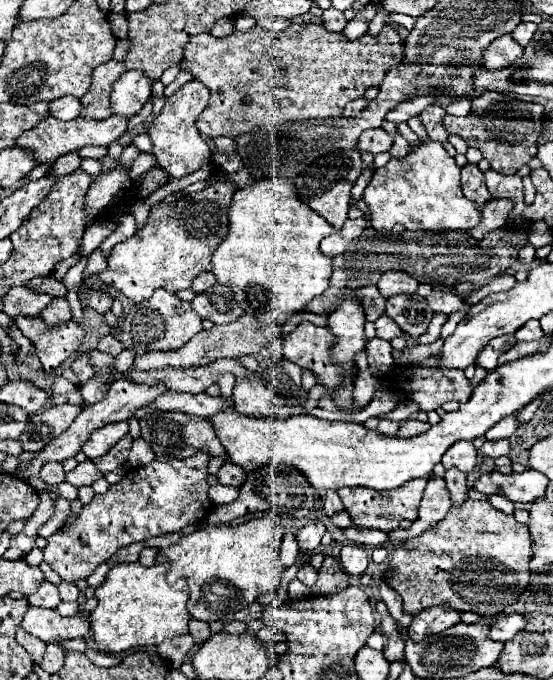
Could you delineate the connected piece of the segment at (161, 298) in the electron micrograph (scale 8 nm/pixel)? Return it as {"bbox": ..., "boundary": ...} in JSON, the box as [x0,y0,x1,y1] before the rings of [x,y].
{"bbox":[118,288,202,350],"boundary":[[[158,288],[148,300],[134,304],[122,320],[122,336],[118,338],[124,348],[138,350],[176,350],[202,330],[200,316],[192,310],[190,302],[180,300],[176,294]]]}

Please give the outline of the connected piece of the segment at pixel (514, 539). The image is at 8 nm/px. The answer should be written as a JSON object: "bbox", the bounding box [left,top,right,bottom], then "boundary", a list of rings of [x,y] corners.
{"bbox":[386,500,530,616],"boundary":[[[464,500],[460,506],[452,506],[440,524],[420,536],[406,540],[398,546],[390,558],[388,566],[396,568],[396,574],[386,582],[402,596],[404,612],[418,614],[430,606],[448,606],[460,612],[476,612],[482,616],[496,616],[504,612],[508,604],[514,604],[518,596],[528,586],[528,560],[530,560],[530,532],[524,524],[516,522],[512,514],[502,514],[494,510],[488,502]]]}

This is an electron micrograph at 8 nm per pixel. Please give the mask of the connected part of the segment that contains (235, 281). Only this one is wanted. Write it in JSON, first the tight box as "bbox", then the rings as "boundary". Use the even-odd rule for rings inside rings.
{"bbox":[212,180,334,324],"boundary":[[[260,180],[248,188],[240,188],[234,194],[230,208],[230,226],[228,236],[212,254],[212,272],[216,280],[228,286],[244,314],[256,316],[260,324],[266,324],[266,300],[274,296],[274,310],[284,316],[304,312],[314,296],[322,294],[328,288],[332,274],[332,258],[320,252],[320,240],[334,232],[334,228],[306,204],[302,204],[294,192],[292,182],[288,180]]]}

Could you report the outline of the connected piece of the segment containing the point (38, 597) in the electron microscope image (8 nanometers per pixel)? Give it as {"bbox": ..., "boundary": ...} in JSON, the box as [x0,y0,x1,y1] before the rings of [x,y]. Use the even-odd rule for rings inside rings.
{"bbox":[28,580,60,608],"boundary":[[[48,580],[40,582],[40,588],[36,594],[28,596],[28,602],[32,606],[42,606],[42,608],[56,608],[60,604],[60,596],[58,596],[58,588],[54,584],[50,584]]]}

